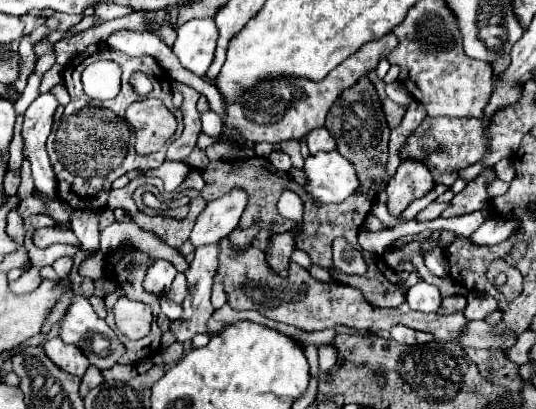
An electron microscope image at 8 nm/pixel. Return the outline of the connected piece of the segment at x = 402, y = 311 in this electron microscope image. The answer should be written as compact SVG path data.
M229 237L221 239L219 241L219 267L215 271L215 277L213 277L213 283L221 283L225 293L227 293L227 303L231 305L231 309L235 311L243 311L243 309L255 309L259 311L261 315L273 319L273 321L281 321L281 323L287 323L287 325L293 325L293 327L299 327L303 331L321 331L321 329L327 329L327 327L335 327L335 325L349 325L349 327L355 327L355 329L385 329L389 331L395 323L401 323L401 325L407 325L411 329L417 329L417 331L427 331L431 333L435 339L439 341L459 341L459 337L463 335L463 329L467 327L469 319L463 315L463 313L453 313L449 317L441 317L441 315L427 315L427 313L421 313L421 311L413 311L407 307L407 303L395 307L395 309L379 309L379 307L371 307L365 299L363 299L363 293L355 287L347 287L347 285L327 285L323 281L317 281L311 277L311 273L307 269L303 269L301 265L297 263L289 263L289 275L283 279L281 275L277 275L269 261L267 261L267 255L265 251L257 249L257 247L247 247L243 251L235 251Z

